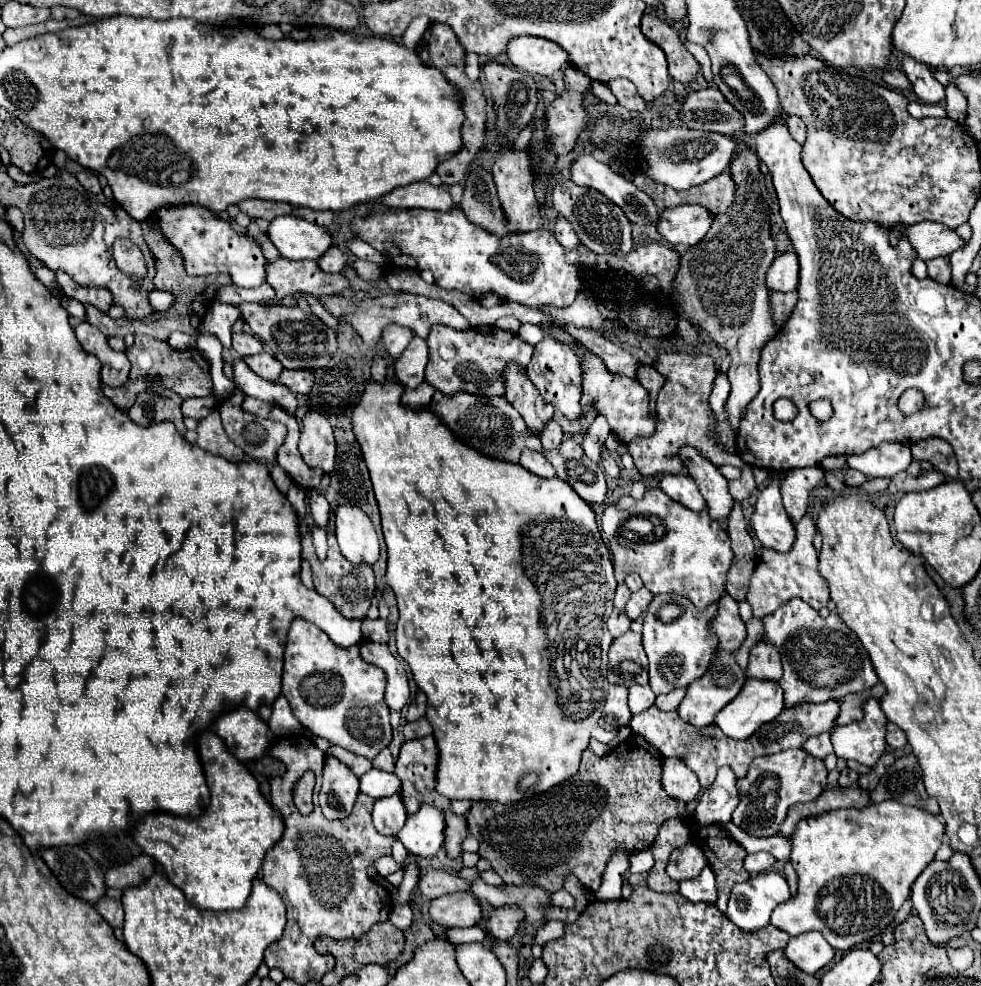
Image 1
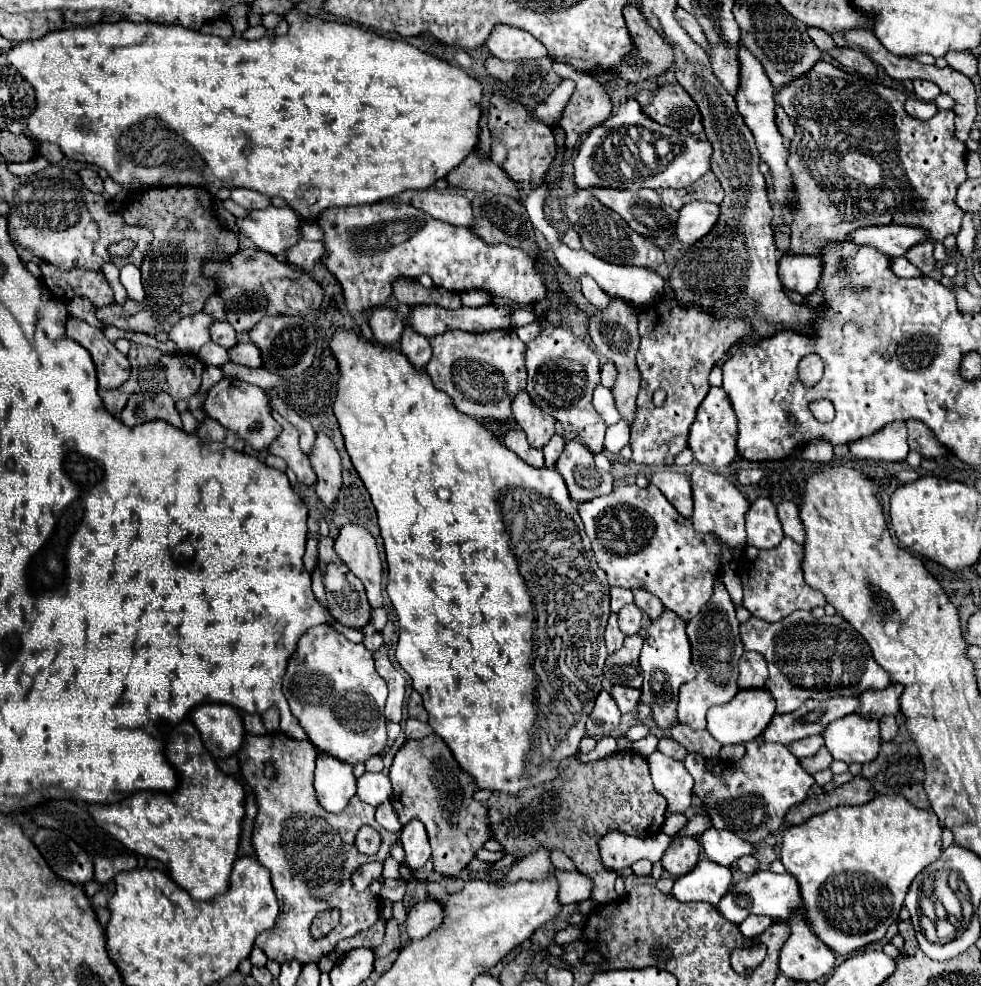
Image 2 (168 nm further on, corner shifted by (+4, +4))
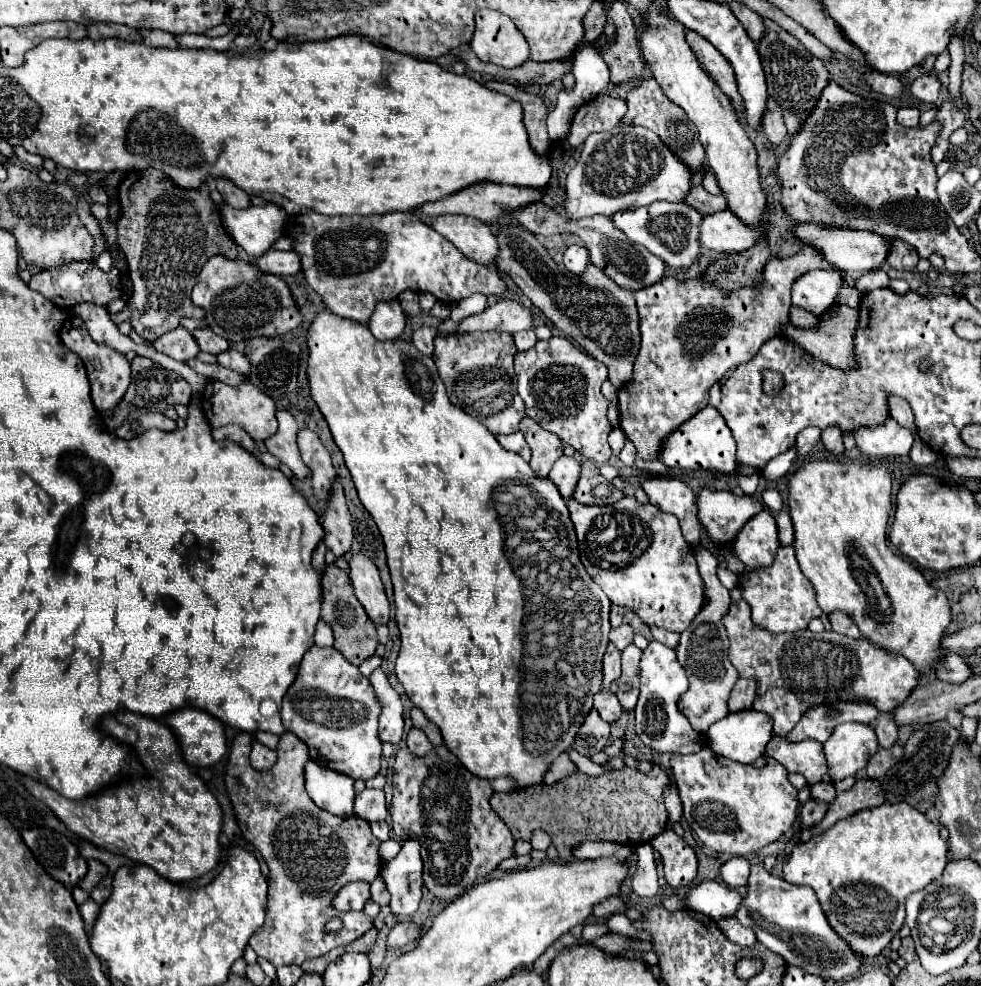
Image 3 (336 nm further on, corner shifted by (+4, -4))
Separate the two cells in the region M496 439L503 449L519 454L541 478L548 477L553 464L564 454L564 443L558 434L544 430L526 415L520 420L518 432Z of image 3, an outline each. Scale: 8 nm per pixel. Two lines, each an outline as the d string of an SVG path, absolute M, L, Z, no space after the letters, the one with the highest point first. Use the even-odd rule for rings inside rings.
M524 416L520 420L519 431L523 433L532 455L529 466L538 477L548 477L553 464L562 456L564 443L558 434L544 430L533 419Z
M520 431L513 432L511 434L497 436L496 439L503 449L519 454L525 462L529 463L532 452L527 445L527 441L525 440L523 433Z

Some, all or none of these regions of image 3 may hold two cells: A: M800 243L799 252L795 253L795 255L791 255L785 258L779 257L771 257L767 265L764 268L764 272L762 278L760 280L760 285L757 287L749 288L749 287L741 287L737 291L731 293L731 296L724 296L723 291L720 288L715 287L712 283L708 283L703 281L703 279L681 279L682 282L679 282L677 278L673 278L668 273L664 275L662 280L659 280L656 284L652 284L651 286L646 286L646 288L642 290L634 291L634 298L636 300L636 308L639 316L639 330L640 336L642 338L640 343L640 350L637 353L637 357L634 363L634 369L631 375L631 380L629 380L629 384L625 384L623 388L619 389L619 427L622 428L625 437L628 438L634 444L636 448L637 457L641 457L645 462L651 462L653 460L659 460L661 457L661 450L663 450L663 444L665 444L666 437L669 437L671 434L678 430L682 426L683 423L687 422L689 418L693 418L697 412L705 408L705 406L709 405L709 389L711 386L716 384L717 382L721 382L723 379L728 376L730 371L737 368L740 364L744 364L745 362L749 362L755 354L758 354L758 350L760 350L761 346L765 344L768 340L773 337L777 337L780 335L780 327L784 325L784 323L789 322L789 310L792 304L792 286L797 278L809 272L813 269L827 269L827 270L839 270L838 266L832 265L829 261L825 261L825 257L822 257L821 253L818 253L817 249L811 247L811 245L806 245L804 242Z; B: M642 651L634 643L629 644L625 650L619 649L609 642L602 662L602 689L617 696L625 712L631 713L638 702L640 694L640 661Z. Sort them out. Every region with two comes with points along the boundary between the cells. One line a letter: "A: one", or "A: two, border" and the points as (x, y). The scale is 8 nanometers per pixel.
A: one
B: two, border (622, 651), (621, 672), (609, 685), (610, 690)

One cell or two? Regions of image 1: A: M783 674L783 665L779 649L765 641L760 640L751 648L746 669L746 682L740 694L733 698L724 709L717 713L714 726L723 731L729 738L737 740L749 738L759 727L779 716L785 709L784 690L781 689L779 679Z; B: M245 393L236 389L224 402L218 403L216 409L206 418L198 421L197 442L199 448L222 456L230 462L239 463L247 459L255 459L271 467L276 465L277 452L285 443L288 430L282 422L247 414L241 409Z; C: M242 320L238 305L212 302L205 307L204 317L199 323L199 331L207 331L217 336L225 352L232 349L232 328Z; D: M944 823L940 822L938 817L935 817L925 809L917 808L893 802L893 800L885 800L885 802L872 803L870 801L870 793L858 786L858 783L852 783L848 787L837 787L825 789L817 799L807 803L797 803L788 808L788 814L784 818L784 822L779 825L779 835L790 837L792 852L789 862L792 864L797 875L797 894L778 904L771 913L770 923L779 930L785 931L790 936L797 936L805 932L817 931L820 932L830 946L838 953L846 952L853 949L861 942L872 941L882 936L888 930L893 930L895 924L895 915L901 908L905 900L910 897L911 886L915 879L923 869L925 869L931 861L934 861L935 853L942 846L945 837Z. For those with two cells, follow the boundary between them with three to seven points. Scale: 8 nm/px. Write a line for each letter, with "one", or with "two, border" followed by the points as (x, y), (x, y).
A: two, border (746, 677), (751, 676), (778, 681)
B: two, border (216, 409), (226, 436), (240, 449), (245, 458)
C: one
D: two, border (870, 802), (859, 808), (837, 808), (803, 817), (795, 825), (791, 836)

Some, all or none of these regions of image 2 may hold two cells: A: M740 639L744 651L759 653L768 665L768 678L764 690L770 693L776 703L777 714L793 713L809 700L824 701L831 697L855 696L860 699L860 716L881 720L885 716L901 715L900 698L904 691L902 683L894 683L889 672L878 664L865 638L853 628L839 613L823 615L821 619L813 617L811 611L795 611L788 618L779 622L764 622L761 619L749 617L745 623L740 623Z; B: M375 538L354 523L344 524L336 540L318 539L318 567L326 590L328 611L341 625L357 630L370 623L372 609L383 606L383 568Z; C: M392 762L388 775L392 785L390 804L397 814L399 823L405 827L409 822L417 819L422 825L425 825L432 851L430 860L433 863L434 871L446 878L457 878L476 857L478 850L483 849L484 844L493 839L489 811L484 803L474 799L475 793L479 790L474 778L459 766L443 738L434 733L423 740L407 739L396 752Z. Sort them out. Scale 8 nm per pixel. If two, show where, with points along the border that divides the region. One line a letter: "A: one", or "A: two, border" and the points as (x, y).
A: two, border (893, 683), (884, 689), (866, 689), (857, 696)
B: two, border (334, 540), (334, 551), (362, 584), (371, 609)
C: one

